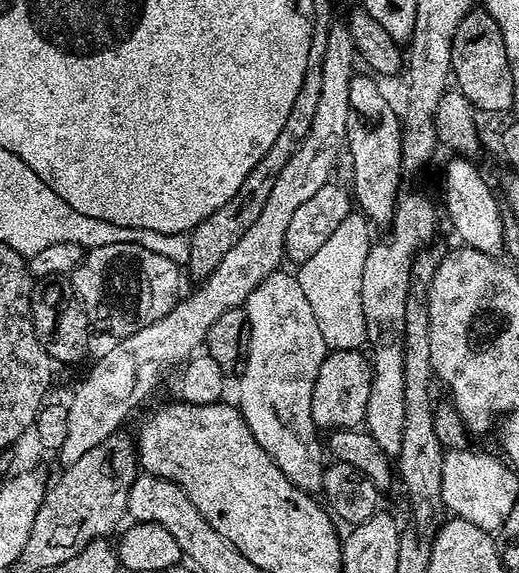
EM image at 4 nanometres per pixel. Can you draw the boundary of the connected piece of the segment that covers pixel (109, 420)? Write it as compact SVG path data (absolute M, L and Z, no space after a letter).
M332 25L327 32L327 44L325 46L325 60L323 61L323 75L321 76L321 96L317 98L317 112L313 114L313 128L309 130L309 136L289 156L289 164L281 168L281 176L277 176L277 184L269 192L269 201L265 204L265 209L261 211L261 216L253 223L253 228L229 248L225 254L225 260L205 279L205 281L193 294L180 297L175 306L161 320L154 322L149 328L141 328L141 332L133 332L129 336L112 341L112 346L96 360L91 366L91 371L83 378L83 383L75 390L71 402L67 406L69 412L69 433L65 435L65 444L57 452L57 458L63 461L62 465L68 467L85 452L97 448L111 434L120 429L119 426L151 393L155 390L155 385L163 378L166 370L182 367L206 343L209 328L213 328L213 320L221 316L221 312L240 309L246 303L247 297L257 288L269 275L276 273L279 266L285 262L286 240L285 234L288 231L289 223L292 222L293 212L300 208L305 201L312 199L317 190L324 188L332 181L331 173L335 170L335 165L339 162L339 157L344 157L347 144L346 125L349 122L349 88L353 75L351 61L356 61L355 45L351 39L352 27Z

